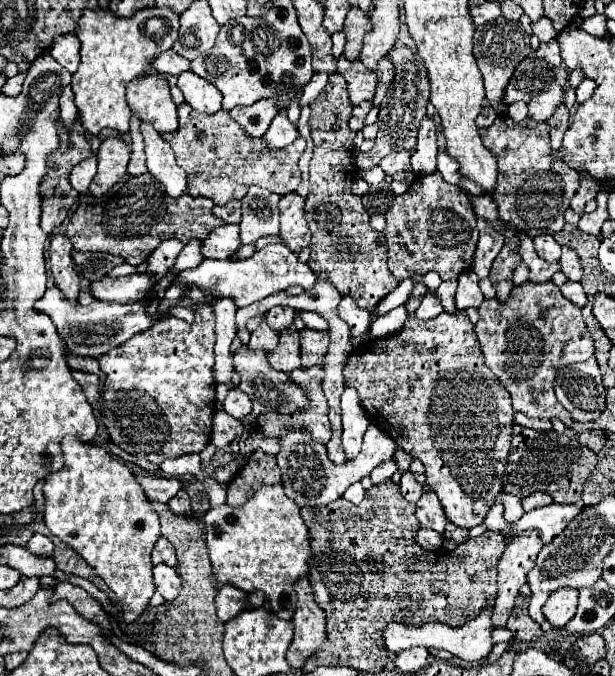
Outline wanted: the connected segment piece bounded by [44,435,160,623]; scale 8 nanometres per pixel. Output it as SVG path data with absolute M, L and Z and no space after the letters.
M68 435L62 439L62 453L66 459L64 467L56 473L50 473L44 483L44 523L52 535L70 545L102 577L102 581L116 593L118 603L122 605L124 621L134 623L148 607L150 597L156 591L152 581L150 553L160 537L158 515L146 499L142 487L136 483L132 471L122 465L122 461L114 459L106 449L94 443L82 443Z

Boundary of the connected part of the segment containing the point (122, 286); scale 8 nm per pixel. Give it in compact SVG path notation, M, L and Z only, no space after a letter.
M134 273L118 279L104 277L100 281L94 281L92 297L100 301L112 301L112 303L128 303L128 301L142 301L148 297L154 297L156 281L148 273Z

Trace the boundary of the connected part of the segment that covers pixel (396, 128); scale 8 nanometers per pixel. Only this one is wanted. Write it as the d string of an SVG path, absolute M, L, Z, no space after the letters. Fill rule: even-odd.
M394 47L388 55L394 59L396 75L394 75L392 85L386 91L386 97L380 103L380 115L378 115L380 131L376 137L376 145L368 153L360 153L356 157L358 167L374 167L380 163L382 157L386 157L394 151L412 149L416 145L418 125L422 123L422 119L426 115L430 83L428 83L428 75L422 65L422 59L414 51L410 51L410 47Z

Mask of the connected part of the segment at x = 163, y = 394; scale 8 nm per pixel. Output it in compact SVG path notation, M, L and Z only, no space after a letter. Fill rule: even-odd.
M210 303L196 305L194 323L172 315L104 353L98 363L106 373L102 421L110 439L154 465L186 453L200 453L210 441L214 409L214 315Z

